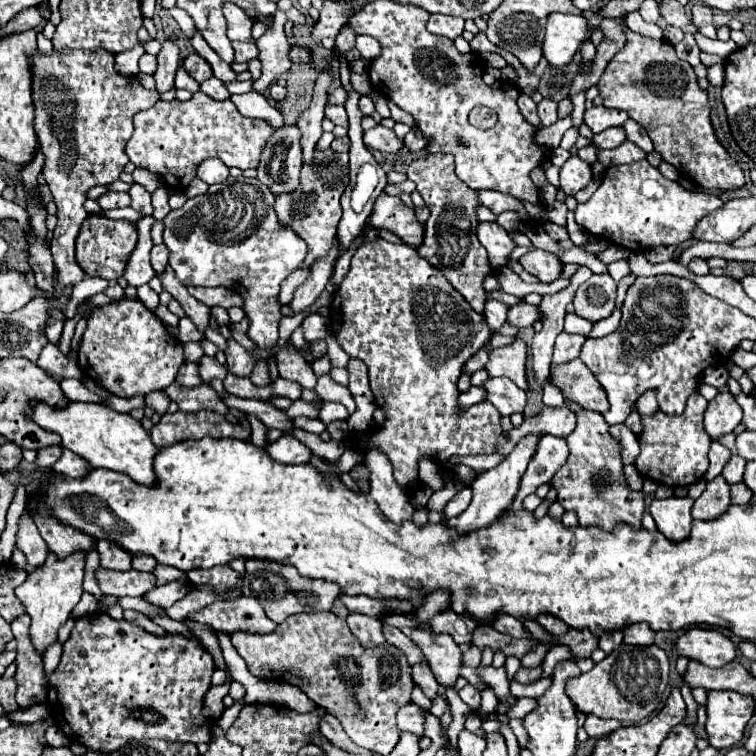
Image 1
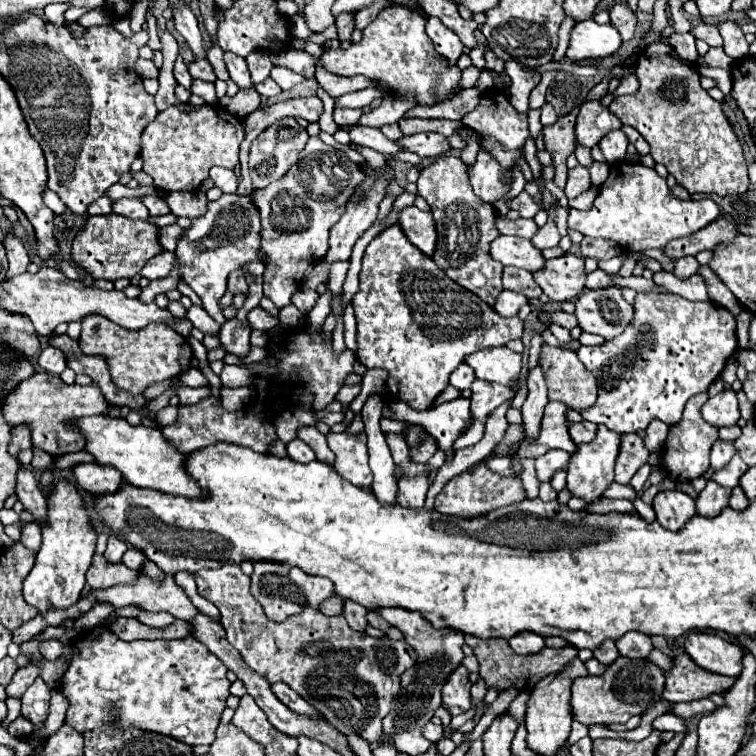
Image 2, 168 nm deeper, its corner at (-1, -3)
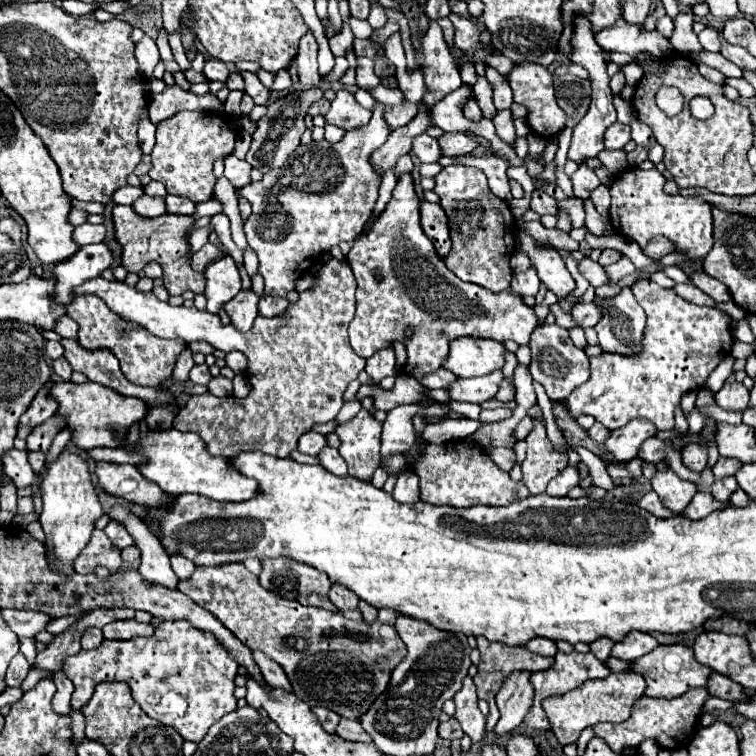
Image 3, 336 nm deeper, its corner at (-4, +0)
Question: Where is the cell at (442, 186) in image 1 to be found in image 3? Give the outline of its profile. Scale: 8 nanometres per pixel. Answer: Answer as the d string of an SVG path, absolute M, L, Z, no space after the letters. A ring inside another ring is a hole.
M449 165L443 167L439 175L433 177L433 191L441 199L441 207L449 219L449 235L453 247L447 257L443 257L449 271L453 271L461 281L481 285L489 291L505 291L511 283L509 259L515 253L515 219L507 201L491 193L487 177L477 167Z

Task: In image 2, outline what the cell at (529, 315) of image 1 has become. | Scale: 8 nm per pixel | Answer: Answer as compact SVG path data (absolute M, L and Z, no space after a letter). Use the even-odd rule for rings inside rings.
M554 312L550 320L552 320L552 322L560 322L560 324L562 324L564 328L568 328L568 330L572 330L572 328L578 326L578 318L576 318L574 314L568 314L568 312Z

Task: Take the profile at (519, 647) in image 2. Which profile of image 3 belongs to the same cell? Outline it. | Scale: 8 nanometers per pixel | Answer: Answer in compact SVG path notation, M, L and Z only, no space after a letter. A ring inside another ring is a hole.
M537 637L537 639L531 639L525 643L525 647L531 651L531 653L537 653L537 655L547 655L547 657L553 657L557 653L557 647L555 647L555 641L551 639L543 639L543 637Z

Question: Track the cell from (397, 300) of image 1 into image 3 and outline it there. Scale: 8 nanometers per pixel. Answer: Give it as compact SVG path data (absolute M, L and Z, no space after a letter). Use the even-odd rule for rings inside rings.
M409 173L397 181L393 197L381 217L365 235L355 239L347 261L357 279L357 313L349 325L349 341L359 357L367 359L375 355L375 351L401 341L407 349L407 365L403 373L419 381L443 367L443 359L447 359L449 355L449 343L459 337L481 337L481 333L491 333L491 339L499 343L513 339L519 345L529 345L529 335L533 333L537 323L535 311L527 307L521 297L511 295L509 289L491 293L479 285L461 281L445 267L443 259L437 255L433 243L425 237L419 225L419 199L415 195L413 179Z

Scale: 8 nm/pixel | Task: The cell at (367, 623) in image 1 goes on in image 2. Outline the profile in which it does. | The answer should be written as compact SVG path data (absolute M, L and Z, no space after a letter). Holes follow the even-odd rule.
M344 600L344 612L342 616L346 618L346 622L352 626L352 630L356 632L364 632L364 628L368 626L366 622L366 610L364 606L352 602L352 600Z

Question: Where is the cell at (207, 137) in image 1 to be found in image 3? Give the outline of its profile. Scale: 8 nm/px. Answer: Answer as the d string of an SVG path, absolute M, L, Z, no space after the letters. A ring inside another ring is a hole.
M181 111L161 123L157 123L157 145L151 153L153 167L149 171L149 177L155 181L165 183L167 193L187 197L195 203L207 201L213 197L213 190L216 184L216 177L213 175L213 163L219 157L227 157L235 151L237 141L237 129L231 125L231 117L219 115L219 113L207 113L207 111Z

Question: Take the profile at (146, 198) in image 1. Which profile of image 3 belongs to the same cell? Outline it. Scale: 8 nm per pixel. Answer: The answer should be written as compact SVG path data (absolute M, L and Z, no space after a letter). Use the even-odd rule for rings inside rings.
M167 195L165 207L167 207L167 213L173 213L173 215L193 215L193 211L195 211L193 201L177 197L177 195Z

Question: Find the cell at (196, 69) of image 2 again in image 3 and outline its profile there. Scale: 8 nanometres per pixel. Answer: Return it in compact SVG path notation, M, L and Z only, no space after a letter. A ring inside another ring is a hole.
M207 59L205 67L203 67L203 73L205 73L205 77L209 81L221 81L221 83L225 83L227 77L229 77L229 67L223 61Z

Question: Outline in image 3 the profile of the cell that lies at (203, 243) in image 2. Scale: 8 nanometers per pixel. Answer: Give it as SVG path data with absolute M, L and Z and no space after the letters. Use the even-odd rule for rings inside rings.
M221 257L209 263L203 275L205 275L207 311L219 313L223 303L227 303L241 291L241 277L235 261L231 257Z

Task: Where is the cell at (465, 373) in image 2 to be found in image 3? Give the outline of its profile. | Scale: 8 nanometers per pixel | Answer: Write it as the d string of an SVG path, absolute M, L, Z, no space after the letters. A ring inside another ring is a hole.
M439 369L439 371L435 371L435 375L425 377L425 379L421 381L421 385L429 387L429 389L447 389L447 387L451 387L451 383L455 383L455 379L457 379L457 377L455 377L451 371Z

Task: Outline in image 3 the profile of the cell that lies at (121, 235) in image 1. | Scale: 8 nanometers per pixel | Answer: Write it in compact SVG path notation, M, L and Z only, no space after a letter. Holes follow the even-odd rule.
M127 205L113 207L113 227L115 239L121 245L121 265L129 273L139 273L149 261L157 261L163 267L163 283L169 295L181 295L183 291L191 289L193 293L203 293L205 277L201 273L191 271L191 263L187 259L189 243L185 239L185 231L193 225L193 217L187 215L159 215L155 219L139 217Z

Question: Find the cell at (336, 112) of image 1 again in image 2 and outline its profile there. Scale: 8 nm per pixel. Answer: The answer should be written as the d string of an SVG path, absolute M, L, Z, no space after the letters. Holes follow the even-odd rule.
M352 126L350 130L350 140L354 144L360 144L360 146L368 146L384 156L394 156L396 152L402 152L404 146L400 144L400 140L390 140L386 138L380 128L370 128L370 126Z

